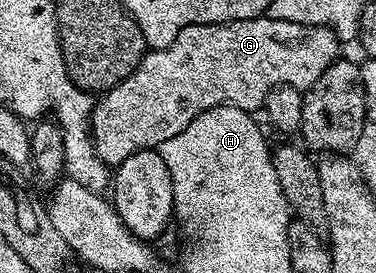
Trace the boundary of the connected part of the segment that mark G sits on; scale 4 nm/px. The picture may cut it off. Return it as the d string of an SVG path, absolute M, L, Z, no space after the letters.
M259 17L257 19L241 19L231 23L197 23L196 25L188 25L188 29L180 29L180 34L177 35L176 41L172 41L172 45L168 45L164 49L147 50L136 70L127 79L120 81L120 85L116 85L110 91L105 92L97 100L90 116L94 152L107 165L117 165L124 162L128 157L132 157L132 153L137 151L155 150L161 143L168 141L168 137L176 137L176 133L180 133L191 121L196 117L200 117L200 113L204 113L213 107L238 107L242 111L254 113L257 112L257 107L258 110L265 108L268 93L275 91L278 87L295 87L297 91L305 92L306 88L318 80L320 73L324 73L324 69L328 69L328 65L332 65L334 60L339 58L340 51L338 51L338 46L340 46L340 40L333 30L325 25L316 23L297 23L296 21L280 21L269 17Z

